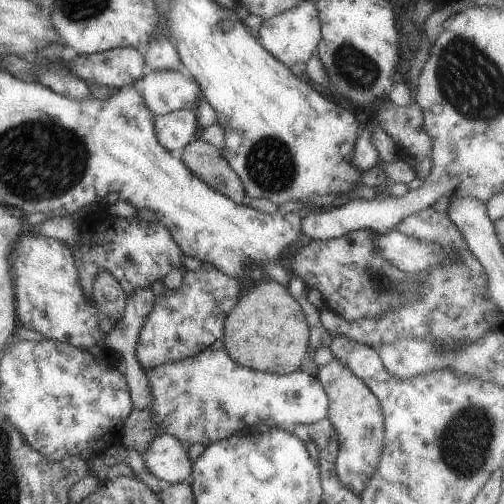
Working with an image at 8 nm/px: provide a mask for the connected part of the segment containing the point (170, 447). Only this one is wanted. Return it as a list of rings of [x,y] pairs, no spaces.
[[[159,434],[142,453],[142,458],[149,472],[165,484],[190,481],[193,462],[188,454],[188,446],[175,436]]]

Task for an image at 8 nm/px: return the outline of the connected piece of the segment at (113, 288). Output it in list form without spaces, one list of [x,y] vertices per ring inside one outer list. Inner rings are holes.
[[[98,273],[93,282],[91,296],[100,316],[108,317],[117,323],[123,315],[127,301],[127,294],[119,282],[110,273]]]

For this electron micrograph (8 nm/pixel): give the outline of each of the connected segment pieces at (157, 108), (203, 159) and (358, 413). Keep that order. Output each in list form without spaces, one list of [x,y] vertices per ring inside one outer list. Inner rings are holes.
[[[152,71],[142,76],[144,88],[142,88],[142,100],[154,116],[165,115],[166,113],[180,109],[193,109],[199,103],[202,96],[197,82],[185,78],[180,71]]]
[[[196,137],[180,150],[186,168],[234,202],[244,200],[245,190],[240,177],[229,165],[219,148]]]
[[[337,358],[324,366],[319,366],[318,375],[315,377],[322,383],[328,395],[327,417],[334,427],[335,436],[338,437],[339,449],[335,460],[338,480],[344,488],[360,495],[369,478],[375,473],[385,448],[383,443],[385,426],[381,404],[366,383],[342,366]]]

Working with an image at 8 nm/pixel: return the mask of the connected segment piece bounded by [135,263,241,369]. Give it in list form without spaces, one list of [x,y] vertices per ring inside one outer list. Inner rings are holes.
[[[203,263],[197,271],[185,270],[180,288],[167,290],[155,297],[153,309],[147,316],[136,345],[135,355],[143,369],[154,369],[157,366],[192,357],[207,349],[218,338],[223,336],[223,326],[227,314],[234,308],[240,296],[239,279],[220,272],[210,263]]]

